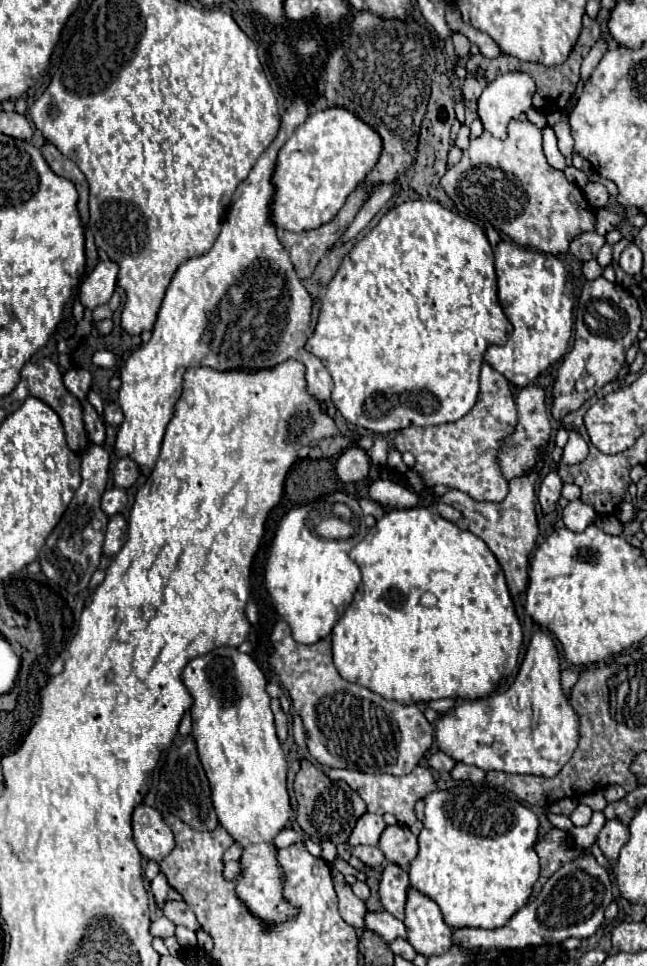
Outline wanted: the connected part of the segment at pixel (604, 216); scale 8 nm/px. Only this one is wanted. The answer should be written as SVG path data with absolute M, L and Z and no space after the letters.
M597 210L597 232L601 236L605 236L607 232L611 232L611 226L617 226L619 224L619 216L617 214L611 214L609 210Z

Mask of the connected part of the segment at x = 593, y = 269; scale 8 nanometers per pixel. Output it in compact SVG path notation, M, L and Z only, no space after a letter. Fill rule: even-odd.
M589 260L589 262L583 262L583 274L587 280L595 280L599 278L603 272L603 268L597 264L597 260Z

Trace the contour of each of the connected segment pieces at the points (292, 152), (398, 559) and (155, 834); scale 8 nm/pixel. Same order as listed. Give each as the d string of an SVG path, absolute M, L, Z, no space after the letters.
M325 108L313 112L279 150L277 166L271 176L275 188L271 202L271 222L277 228L289 232L303 232L327 224L341 210L347 196L353 190L357 190L357 186L363 182L367 172L377 164L379 154L381 154L379 134L373 128L369 128L365 122L361 122L355 114L347 112L345 108Z
M391 508L349 552L363 574L353 602L331 632L339 674L399 704L439 698L475 700L495 692L511 670L523 640L503 570L487 544L429 508Z
M139 804L133 810L133 840L139 848L139 852L145 858L155 860L157 864L175 846L171 828L163 822L161 814L147 804Z

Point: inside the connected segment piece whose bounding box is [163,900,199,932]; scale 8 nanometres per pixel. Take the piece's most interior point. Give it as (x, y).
(178, 912)

